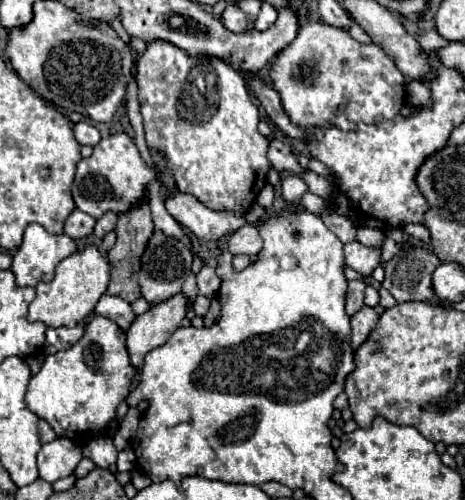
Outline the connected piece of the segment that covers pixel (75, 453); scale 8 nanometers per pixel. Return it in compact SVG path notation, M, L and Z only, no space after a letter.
M58 437L42 445L38 453L38 475L40 479L54 483L62 477L72 475L80 459L82 459L82 447L70 441L68 437Z

